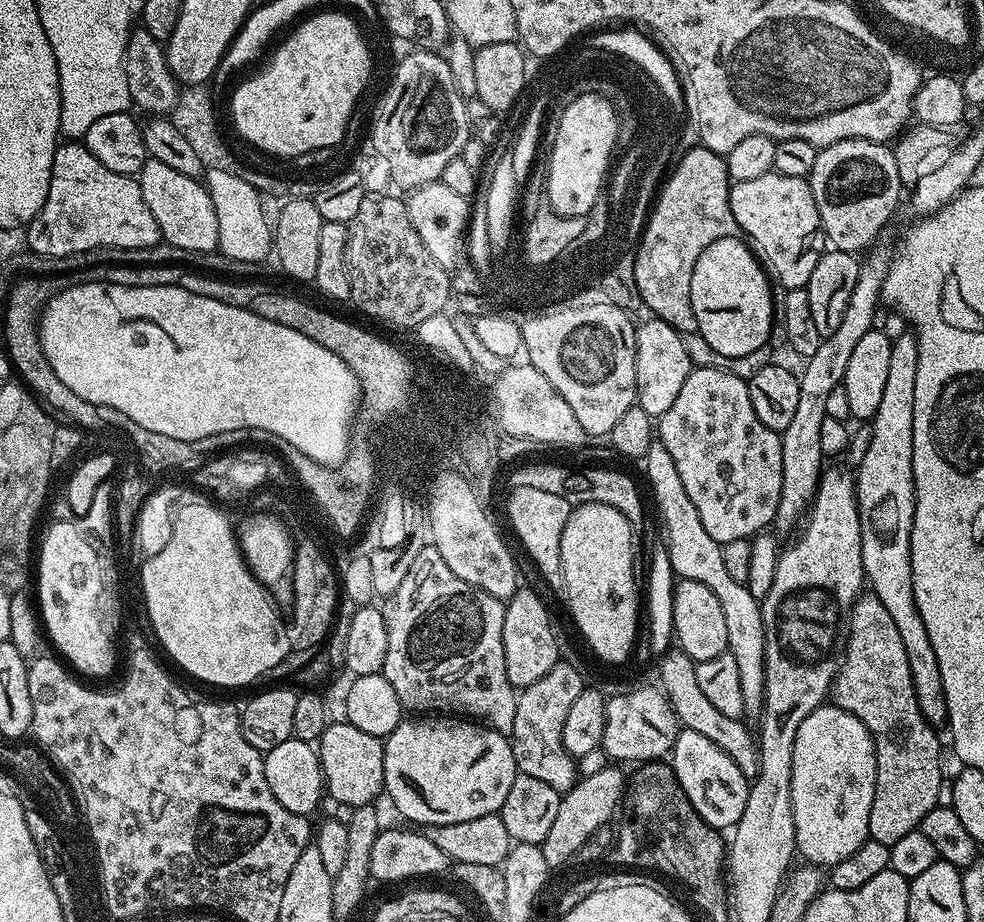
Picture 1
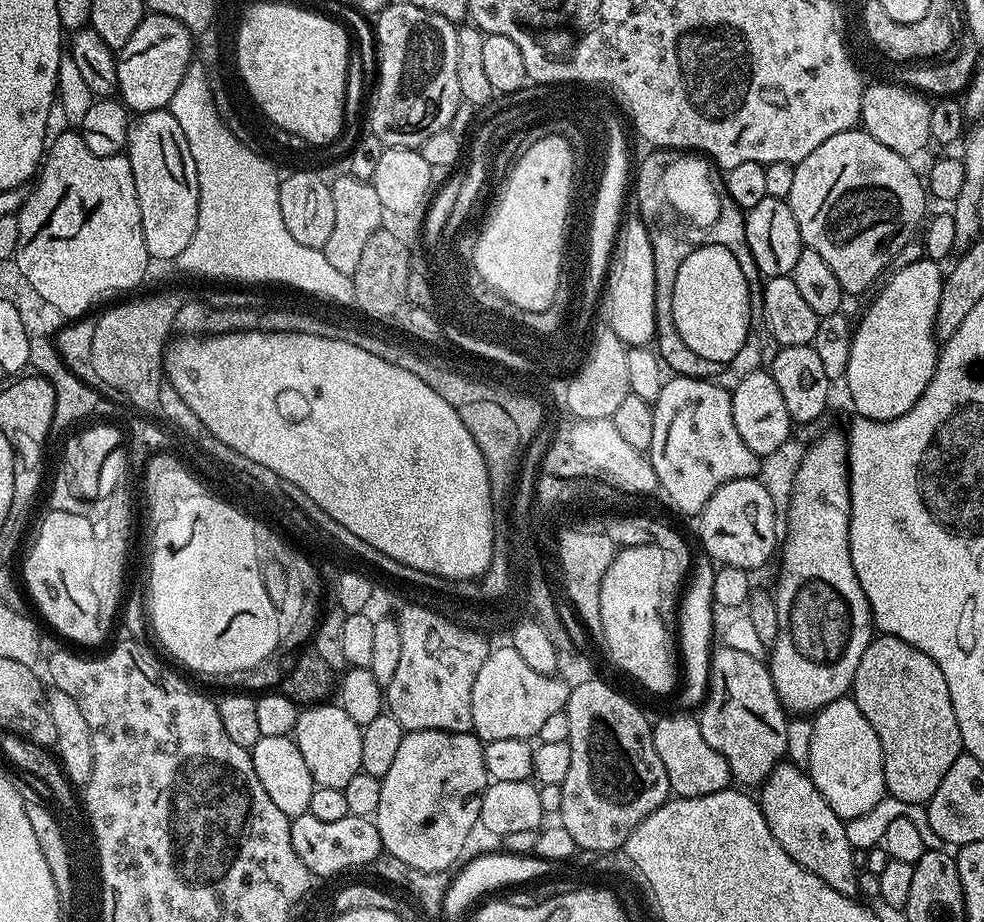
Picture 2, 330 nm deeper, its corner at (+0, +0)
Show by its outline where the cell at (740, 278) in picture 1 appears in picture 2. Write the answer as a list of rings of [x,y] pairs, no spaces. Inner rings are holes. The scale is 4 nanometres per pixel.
[[[707,242],[696,248],[685,262],[678,269],[678,278],[675,279],[674,285],[674,326],[678,326],[678,334],[682,338],[682,342],[686,346],[690,346],[690,350],[694,350],[694,354],[698,354],[702,358],[706,358],[710,362],[718,362],[722,366],[727,365],[728,361],[734,358],[734,354],[738,354],[738,350],[742,350],[742,346],[748,337],[748,331],[752,329],[752,321],[754,313],[752,313],[752,296],[753,289],[749,288],[746,282],[746,274],[742,274],[742,266],[738,266],[738,258],[734,258],[734,254],[730,254],[730,250],[726,250],[726,246],[718,246],[717,244]]]

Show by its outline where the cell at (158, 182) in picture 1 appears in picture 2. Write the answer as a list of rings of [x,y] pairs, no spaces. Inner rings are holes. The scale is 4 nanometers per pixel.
[[[167,110],[137,115],[128,129],[126,155],[134,174],[134,190],[138,194],[138,210],[142,214],[142,238],[146,238],[149,257],[179,261],[182,250],[190,246],[190,238],[194,238],[194,230],[198,226],[200,191],[194,158],[190,158],[190,146],[186,142],[186,134],[182,134],[182,126],[178,126],[178,118]]]

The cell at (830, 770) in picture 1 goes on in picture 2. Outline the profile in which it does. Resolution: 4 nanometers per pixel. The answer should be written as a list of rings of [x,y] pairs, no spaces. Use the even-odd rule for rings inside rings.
[[[852,699],[835,700],[815,713],[812,720],[812,741],[806,771],[814,782],[814,786],[818,786],[822,798],[830,802],[830,810],[834,810],[834,814],[838,814],[838,818],[845,822],[874,810],[874,806],[878,806],[878,802],[884,799],[886,789],[882,746],[878,742],[878,734],[874,734],[874,726],[866,722],[866,714],[858,710],[858,706]]]

